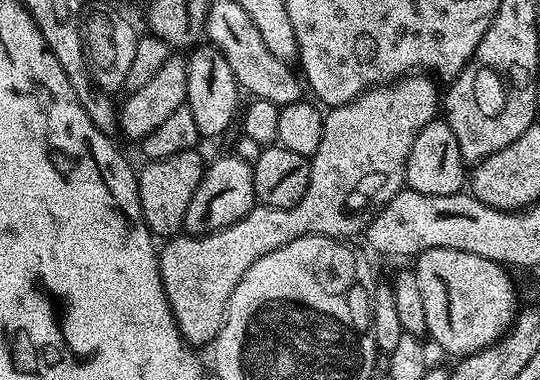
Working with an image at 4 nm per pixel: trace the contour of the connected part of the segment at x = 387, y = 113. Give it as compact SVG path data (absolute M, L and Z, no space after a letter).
M405 75L399 81L367 89L361 97L355 97L350 103L329 108L324 113L322 143L318 143L318 151L310 158L312 166L308 190L294 207L275 209L269 205L257 204L238 223L227 225L213 233L177 235L163 242L164 249L162 245L158 253L162 287L166 291L166 299L172 308L176 325L189 345L208 347L215 342L238 279L242 279L242 275L246 275L246 271L250 271L250 267L262 255L299 237L315 235L352 239L355 233L363 234L367 230L368 224L375 219L376 212L405 188L404 164L408 162L414 139L418 139L418 131L437 120L442 93L441 90L436 90L435 84L437 82L428 75Z

